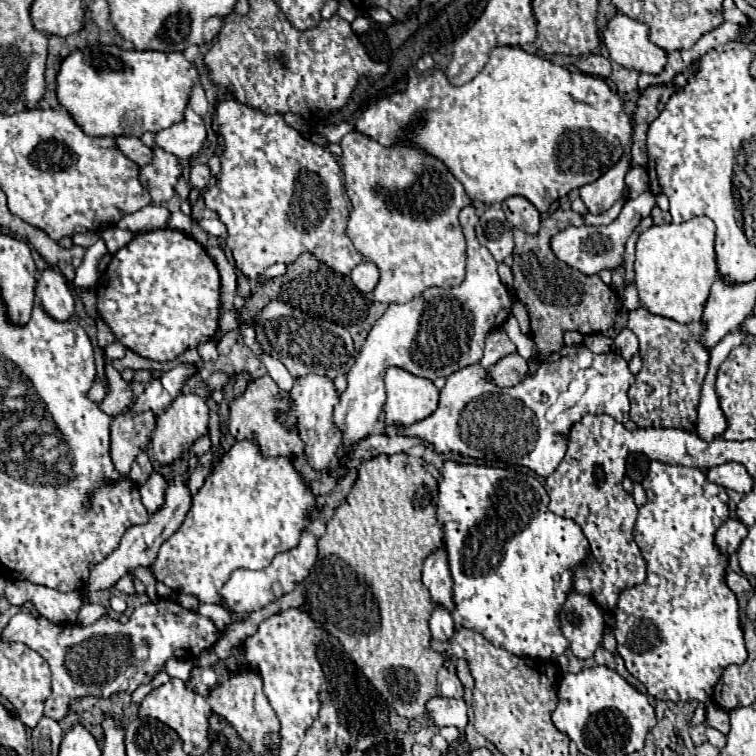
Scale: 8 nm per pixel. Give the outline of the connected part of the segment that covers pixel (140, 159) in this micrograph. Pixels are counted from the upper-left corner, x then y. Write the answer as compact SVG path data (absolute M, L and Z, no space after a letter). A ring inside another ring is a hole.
M119 136L115 138L119 150L131 158L139 166L147 166L153 160L153 150L147 148L139 138L129 138L129 136Z

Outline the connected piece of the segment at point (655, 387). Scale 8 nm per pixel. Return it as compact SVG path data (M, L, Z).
M639 308L629 312L627 328L637 334L643 360L641 370L627 392L631 400L629 418L639 428L681 428L693 432L701 386L709 368L709 348L701 344L705 324L679 324L671 318L655 316L647 308Z

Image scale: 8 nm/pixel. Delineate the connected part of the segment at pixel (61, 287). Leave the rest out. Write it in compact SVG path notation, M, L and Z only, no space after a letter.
M47 268L35 288L35 296L43 310L57 322L67 322L75 312L73 294L59 270Z

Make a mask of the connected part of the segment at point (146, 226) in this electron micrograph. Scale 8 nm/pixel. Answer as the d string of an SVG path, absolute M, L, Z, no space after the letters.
M149 204L135 214L127 214L119 222L118 227L131 232L145 232L155 228L165 228L169 222L169 210L159 204Z

